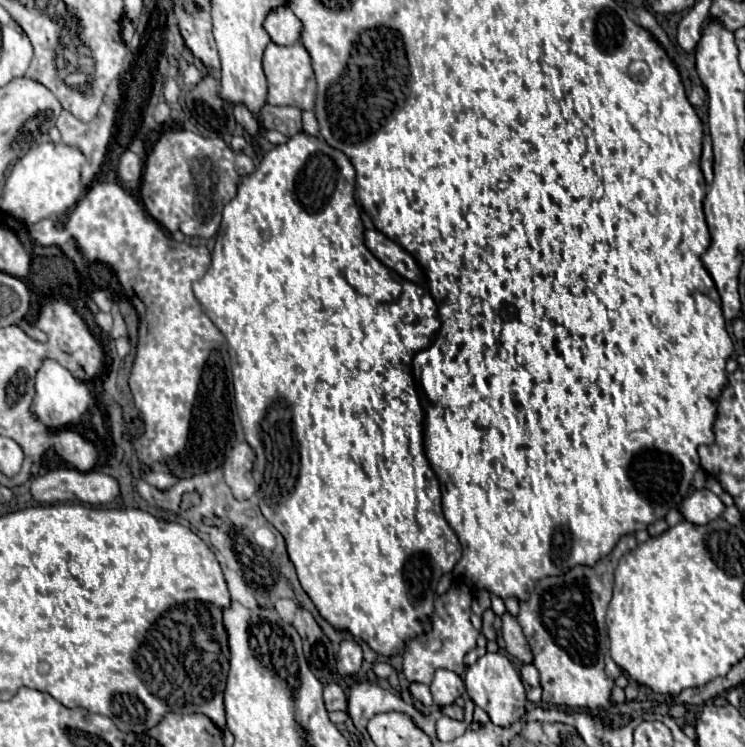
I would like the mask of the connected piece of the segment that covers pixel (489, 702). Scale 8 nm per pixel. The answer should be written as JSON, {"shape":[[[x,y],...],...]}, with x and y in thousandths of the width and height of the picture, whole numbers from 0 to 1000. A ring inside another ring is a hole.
{"shape":[[[652,874],[647,877],[636,890],[628,893],[626,906],[626,925],[634,933],[634,938],[647,946],[663,971],[668,973],[685,973],[687,968],[698,965],[706,954],[706,922],[701,917],[698,901],[693,898],[693,893],[687,890],[687,885],[674,877],[674,874]]]}

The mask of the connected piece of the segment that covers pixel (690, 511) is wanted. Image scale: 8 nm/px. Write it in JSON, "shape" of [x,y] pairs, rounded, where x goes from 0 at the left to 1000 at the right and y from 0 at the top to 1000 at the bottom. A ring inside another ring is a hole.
{"shape":[[[940,655],[940,657],[926,660],[913,679],[921,697],[932,703],[948,703],[948,697],[958,697],[969,692],[972,681],[974,676],[953,655]]]}

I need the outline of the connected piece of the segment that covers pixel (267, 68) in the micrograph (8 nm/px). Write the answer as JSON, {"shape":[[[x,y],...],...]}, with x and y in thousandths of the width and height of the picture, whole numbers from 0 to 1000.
{"shape":[[[362,58],[354,68],[354,98],[360,106],[360,138],[362,141],[392,141],[405,149],[421,146],[424,106],[421,106],[421,95],[416,87],[416,74],[411,71],[405,58],[395,58],[389,63]]]}

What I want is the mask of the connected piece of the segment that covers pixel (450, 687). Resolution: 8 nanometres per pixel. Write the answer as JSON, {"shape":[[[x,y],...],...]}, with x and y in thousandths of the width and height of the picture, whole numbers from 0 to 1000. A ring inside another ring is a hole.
{"shape":[[[588,896],[583,904],[583,912],[577,917],[577,925],[583,933],[583,944],[596,946],[596,944],[609,941],[623,928],[623,914],[612,901]]]}

